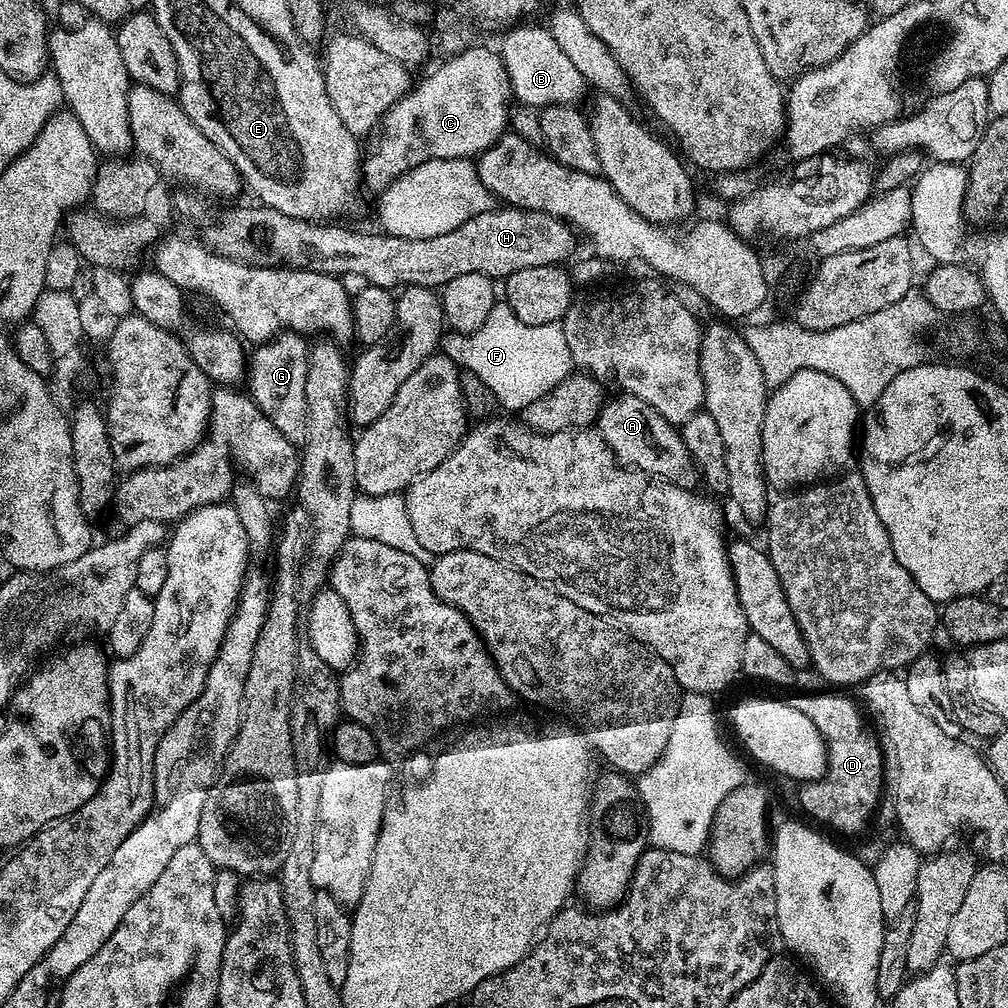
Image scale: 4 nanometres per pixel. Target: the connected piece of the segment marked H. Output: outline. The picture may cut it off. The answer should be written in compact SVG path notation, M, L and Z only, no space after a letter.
M496 206L491 211L470 218L457 229L432 238L404 238L387 234L375 236L372 232L359 232L356 228L343 228L340 222L299 220L272 212L272 229L266 243L278 258L278 265L304 268L308 272L326 272L329 276L343 278L348 273L363 276L368 284L396 290L399 284L417 284L420 288L436 288L458 278L458 274L482 274L493 278L507 278L512 272L526 270L543 264L559 265L576 248L578 236L569 225L557 216L535 212L529 208Z

